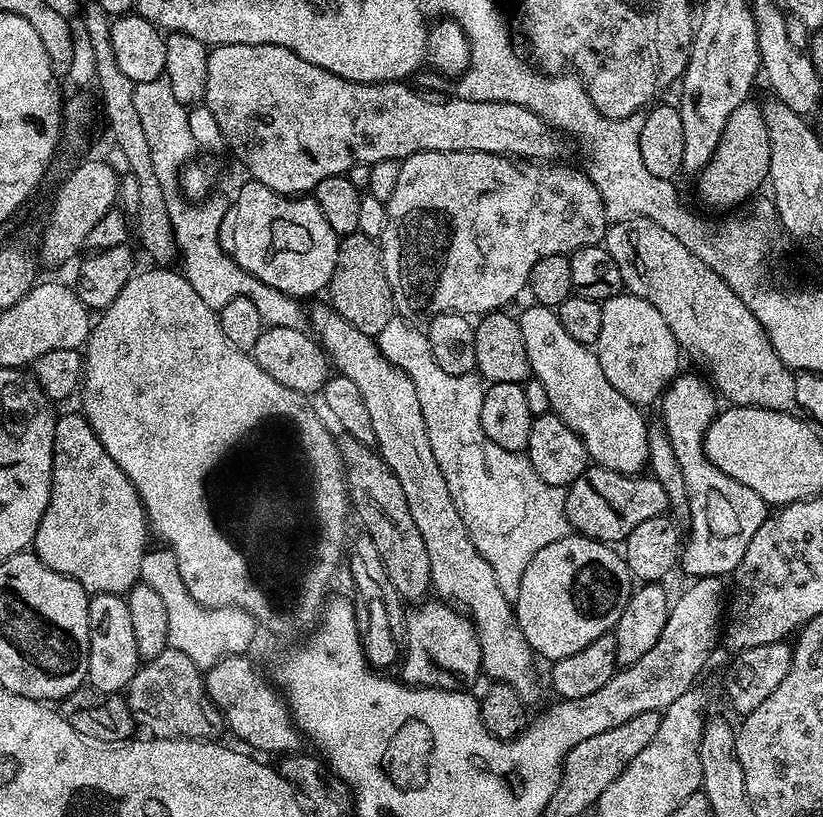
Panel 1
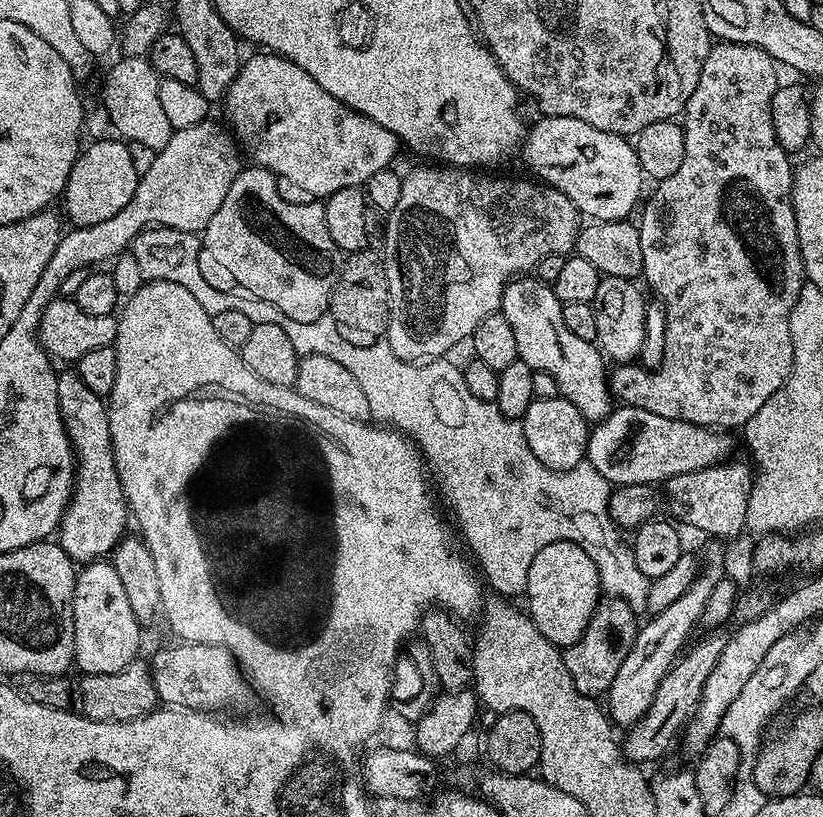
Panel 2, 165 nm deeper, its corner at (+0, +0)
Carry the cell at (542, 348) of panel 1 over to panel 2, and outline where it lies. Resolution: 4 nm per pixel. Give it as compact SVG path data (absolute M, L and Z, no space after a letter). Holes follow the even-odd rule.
M532 274L509 280L500 303L500 311L503 312L506 322L510 322L510 327L514 330L514 342L518 342L518 358L526 362L526 366L530 366L533 372L550 374L554 382L558 382L560 395L574 402L574 406L578 406L578 410L589 422L599 422L614 407L614 397L608 387L610 372L607 367L604 369L606 360L599 347L593 341L578 338L566 327L566 322L562 318L563 309L564 305L554 294L551 284L537 280Z

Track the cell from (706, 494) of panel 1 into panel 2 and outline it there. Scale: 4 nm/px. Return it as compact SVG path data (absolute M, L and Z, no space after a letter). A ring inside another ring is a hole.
M710 549L708 552L709 568L705 572L703 569L697 575L696 581L682 594L682 598L677 598L672 603L670 616L668 612L657 612L649 615L647 617L649 620L645 624L643 621L639 625L636 637L634 638L634 646L630 646L630 654L626 654L626 662L622 662L618 674L614 674L614 682L608 687L606 693L606 701L608 700L608 704L606 703L606 712L613 725L620 727L621 724L621 729L627 730L639 722L642 714L646 714L646 710L650 710L650 702L654 702L654 694L658 690L660 683L666 678L681 653L685 651L686 645L693 639L692 631L695 630L696 623L699 625L704 617L704 606L710 596L710 590L714 590L714 586L722 579L721 565L723 565L723 562L724 552L721 549Z

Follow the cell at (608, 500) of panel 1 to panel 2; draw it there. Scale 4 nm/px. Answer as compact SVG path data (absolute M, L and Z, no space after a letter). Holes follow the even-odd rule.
M729 458L724 463L709 468L683 472L670 478L663 485L666 508L668 504L669 510L673 512L671 515L681 525L689 524L690 527L697 528L700 532L709 532L720 540L728 540L731 536L741 535L744 532L746 506L750 502L754 468L751 463L743 464L736 459Z

